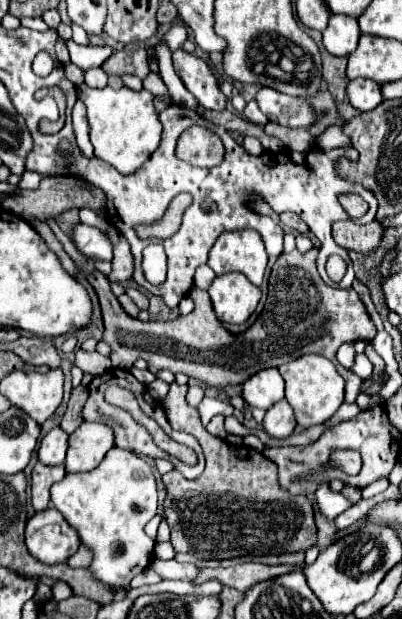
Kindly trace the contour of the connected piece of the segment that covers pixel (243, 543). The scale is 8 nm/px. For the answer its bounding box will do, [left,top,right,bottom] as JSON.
[162,385,316,559]

